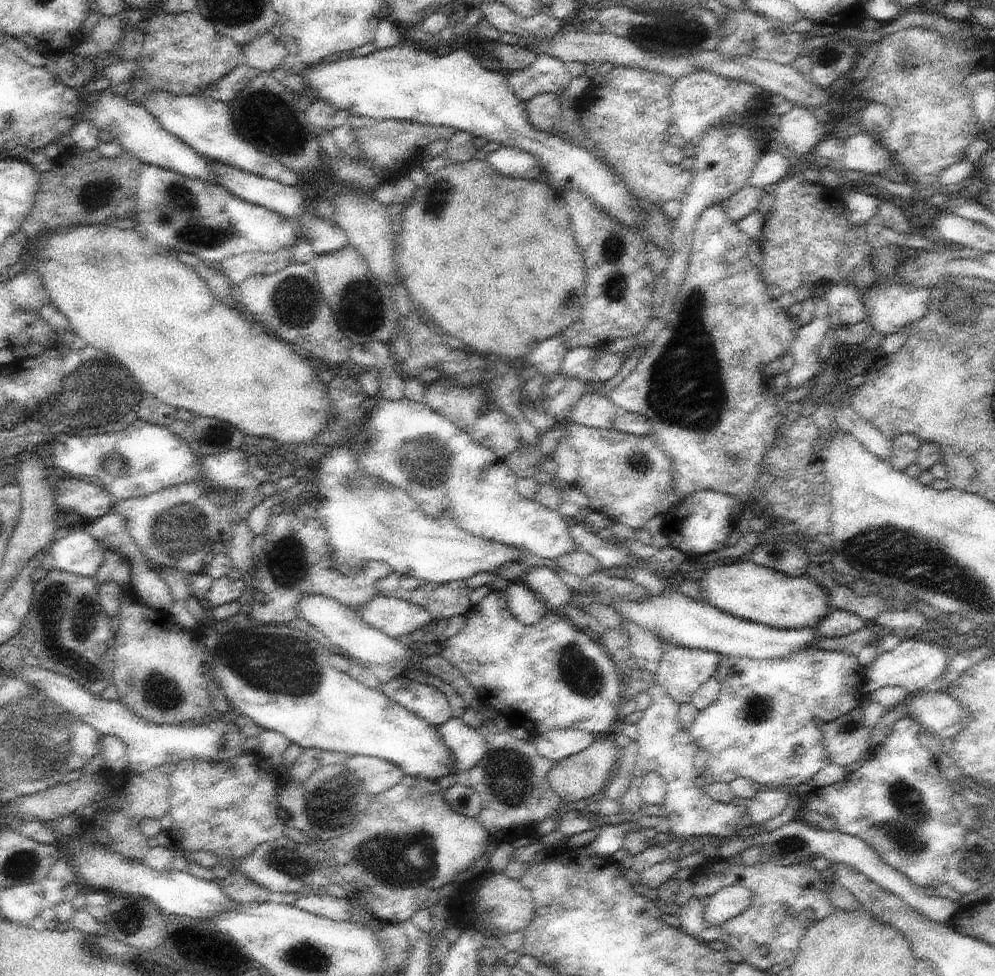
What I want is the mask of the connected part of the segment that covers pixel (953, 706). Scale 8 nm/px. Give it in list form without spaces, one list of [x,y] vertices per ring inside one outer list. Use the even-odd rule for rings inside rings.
[[[924,690],[906,701],[909,717],[939,740],[955,736],[970,722],[970,712],[950,693],[942,690]]]

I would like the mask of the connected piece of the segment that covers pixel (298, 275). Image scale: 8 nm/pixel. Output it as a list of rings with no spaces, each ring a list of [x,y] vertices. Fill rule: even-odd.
[[[292,262],[282,272],[246,278],[237,290],[238,300],[269,332],[312,359],[342,364],[350,360],[353,342],[338,328],[334,313],[320,292],[312,264]]]

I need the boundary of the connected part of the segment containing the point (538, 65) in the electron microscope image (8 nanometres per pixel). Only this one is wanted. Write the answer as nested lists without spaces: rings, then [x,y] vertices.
[[[546,54],[539,55],[530,68],[513,71],[507,77],[510,90],[524,102],[542,93],[568,92],[572,78],[567,63]]]

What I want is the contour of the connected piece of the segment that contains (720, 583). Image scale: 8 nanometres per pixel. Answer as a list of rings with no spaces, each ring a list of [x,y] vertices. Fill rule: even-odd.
[[[738,560],[705,570],[704,573],[698,580],[704,602],[732,616],[770,628],[790,630],[818,626],[818,622],[822,622],[826,614],[833,610],[826,590],[814,578],[806,575],[786,576],[752,560]]]

